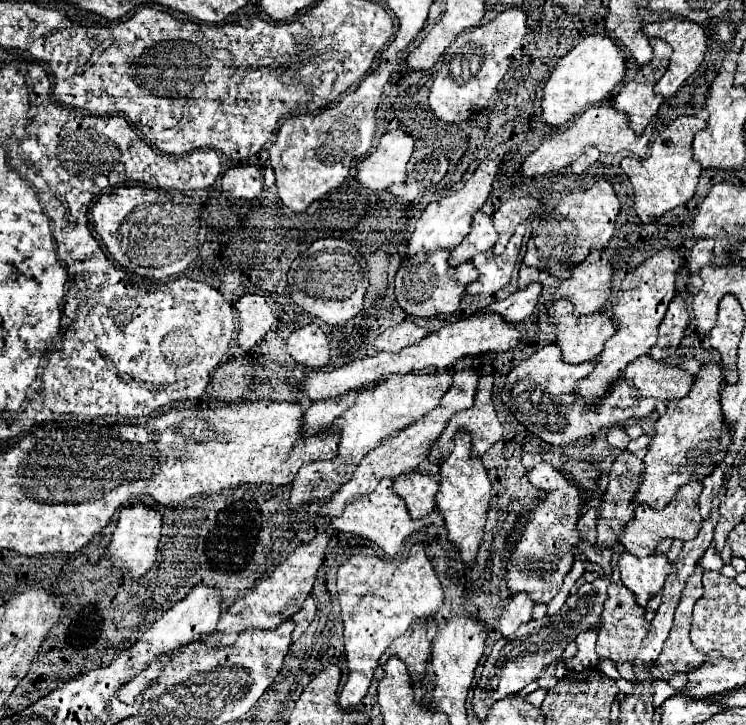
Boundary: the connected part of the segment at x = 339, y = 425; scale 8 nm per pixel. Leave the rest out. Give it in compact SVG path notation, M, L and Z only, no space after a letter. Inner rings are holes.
M441 373L441 375L393 375L391 379L385 379L377 383L371 389L365 389L357 395L351 409L345 411L329 429L341 433L339 441L339 455L333 461L317 461L307 463L299 469L293 485L291 485L291 507L299 507L303 503L309 503L313 499L327 501L343 483L347 483L359 465L359 461L381 445L383 439L395 435L395 431L403 431L403 427L409 427L415 423L421 415L429 413L437 407L441 397L447 393L447 389L453 383L453 375Z

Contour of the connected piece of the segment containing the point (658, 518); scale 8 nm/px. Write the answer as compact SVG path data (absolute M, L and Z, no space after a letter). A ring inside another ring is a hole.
M691 481L683 487L679 487L679 491L675 493L673 501L661 509L661 511L655 511L647 505L637 505L635 507L635 517L625 525L623 533L619 535L621 539L621 545L627 549L627 553L635 555L635 557L645 557L645 555L651 555L653 549L657 547L657 543L665 537L671 537L671 539L681 539L681 541L691 541L697 537L699 533L699 527L703 523L701 515L699 515L699 495L703 491L703 483L701 481Z

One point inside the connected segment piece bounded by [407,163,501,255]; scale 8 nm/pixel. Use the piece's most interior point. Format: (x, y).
(445, 224)

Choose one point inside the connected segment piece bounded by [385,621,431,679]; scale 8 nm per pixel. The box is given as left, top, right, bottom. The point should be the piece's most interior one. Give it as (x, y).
(413, 648)

